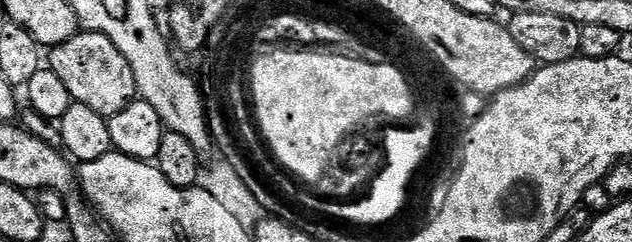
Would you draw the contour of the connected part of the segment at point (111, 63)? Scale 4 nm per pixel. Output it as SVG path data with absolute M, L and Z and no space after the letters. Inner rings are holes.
M92 30L80 32L50 47L49 54L49 69L65 83L65 88L69 88L72 102L85 104L85 108L93 108L93 112L109 119L117 116L121 108L136 101L137 80L133 80L133 68L129 68L129 60L121 56L117 44L113 44L109 36Z

